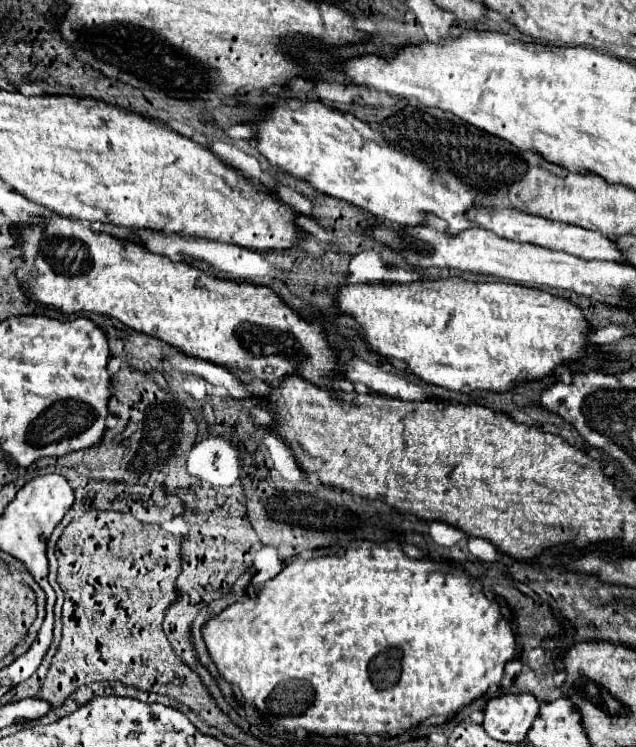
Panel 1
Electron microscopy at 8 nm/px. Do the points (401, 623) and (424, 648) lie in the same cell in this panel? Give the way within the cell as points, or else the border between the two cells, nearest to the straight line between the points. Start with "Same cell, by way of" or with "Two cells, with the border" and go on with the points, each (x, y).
Same cell, by way of (409, 633), (418, 633)

